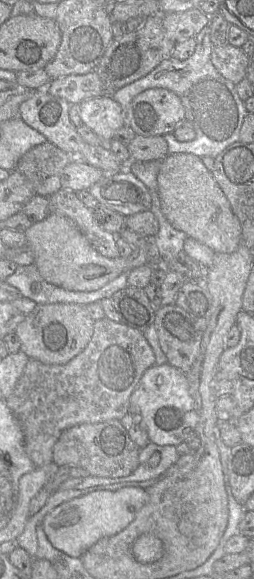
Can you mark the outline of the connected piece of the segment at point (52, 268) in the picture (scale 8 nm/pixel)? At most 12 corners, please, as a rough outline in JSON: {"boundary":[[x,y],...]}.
{"boundary":[[68,217],[25,231],[42,278],[90,292],[151,264],[151,250],[100,254]]}

